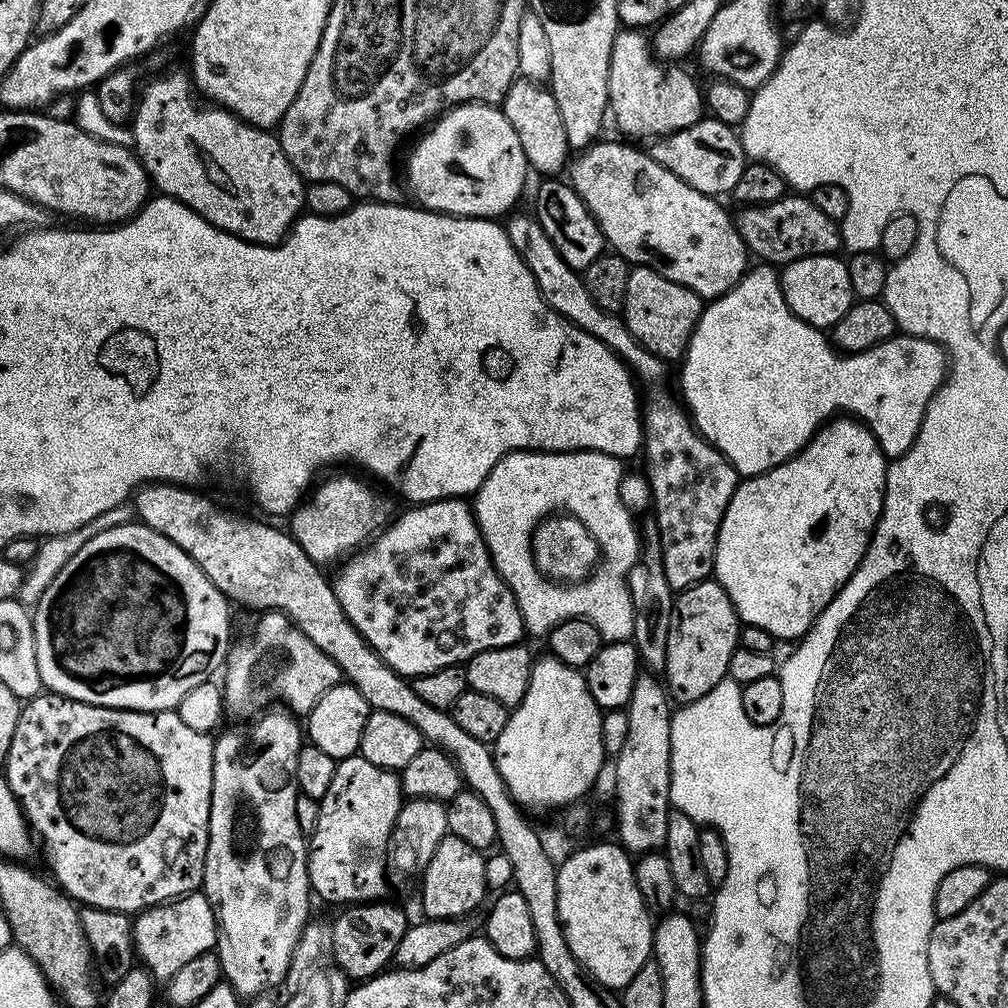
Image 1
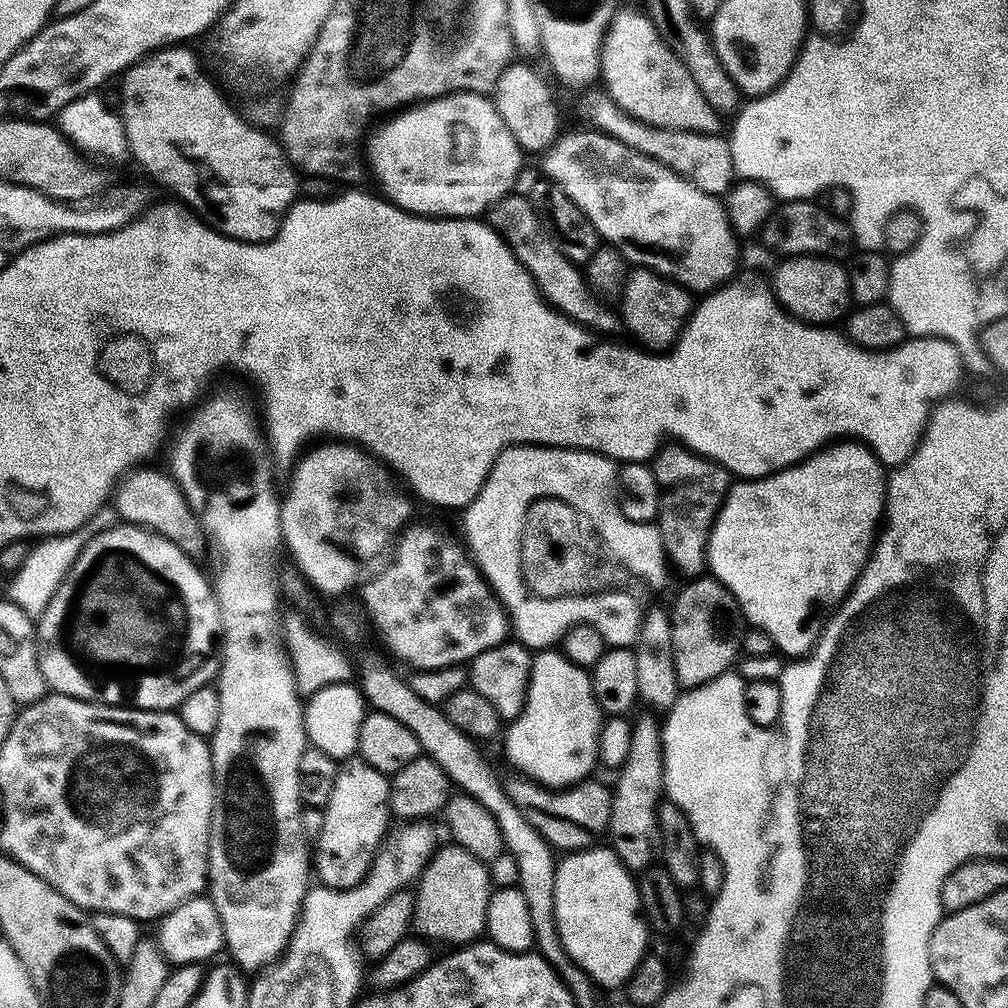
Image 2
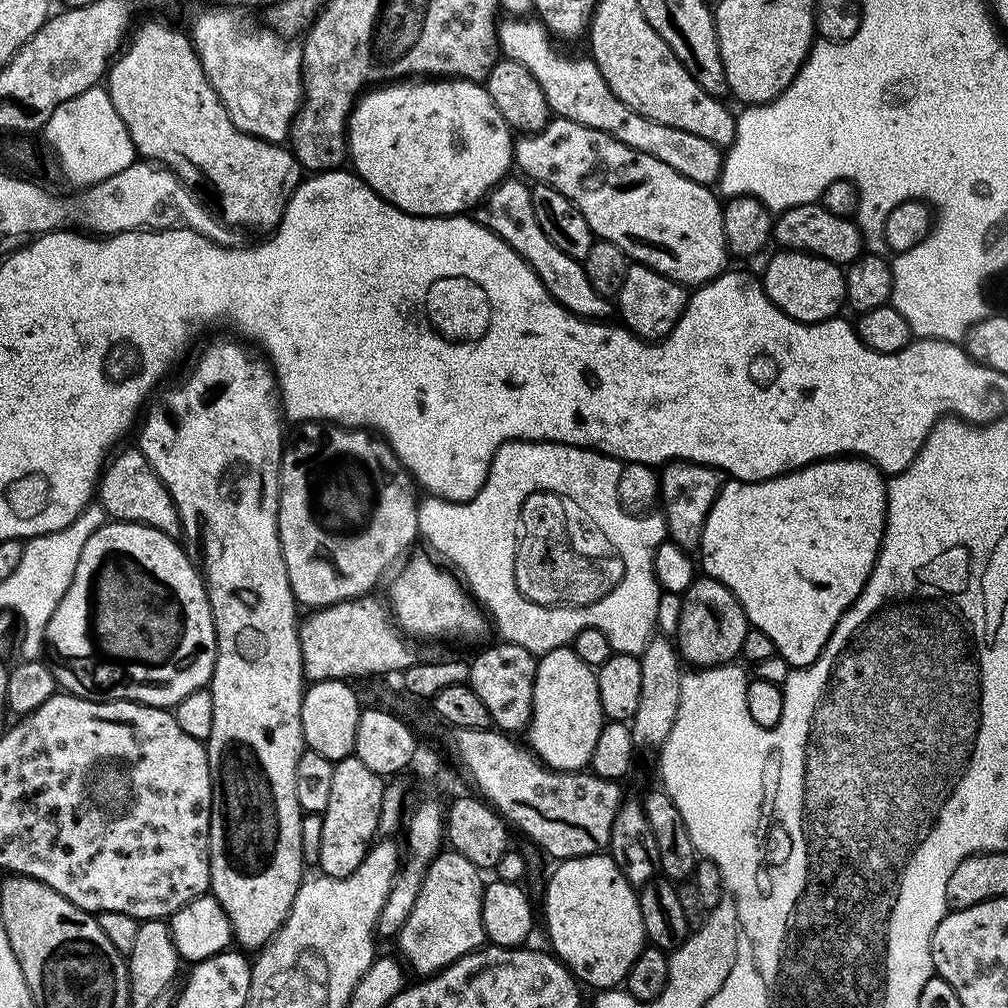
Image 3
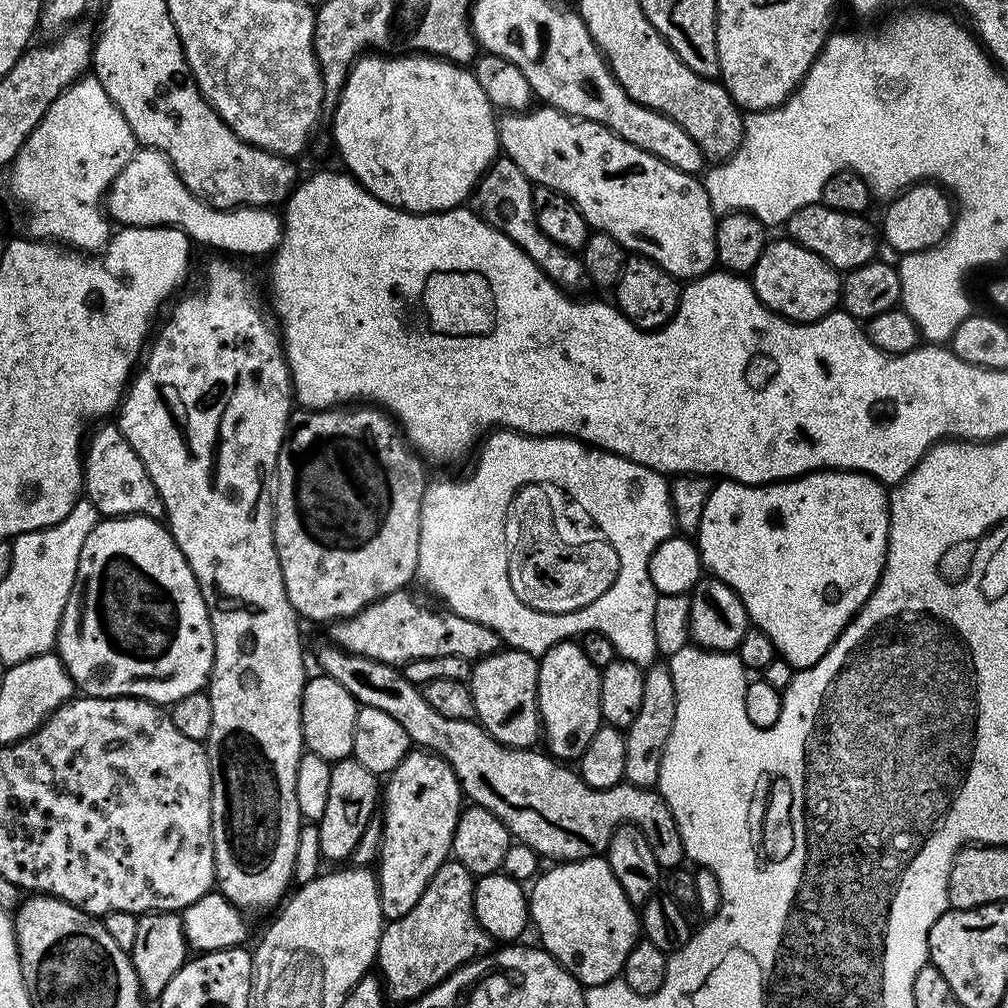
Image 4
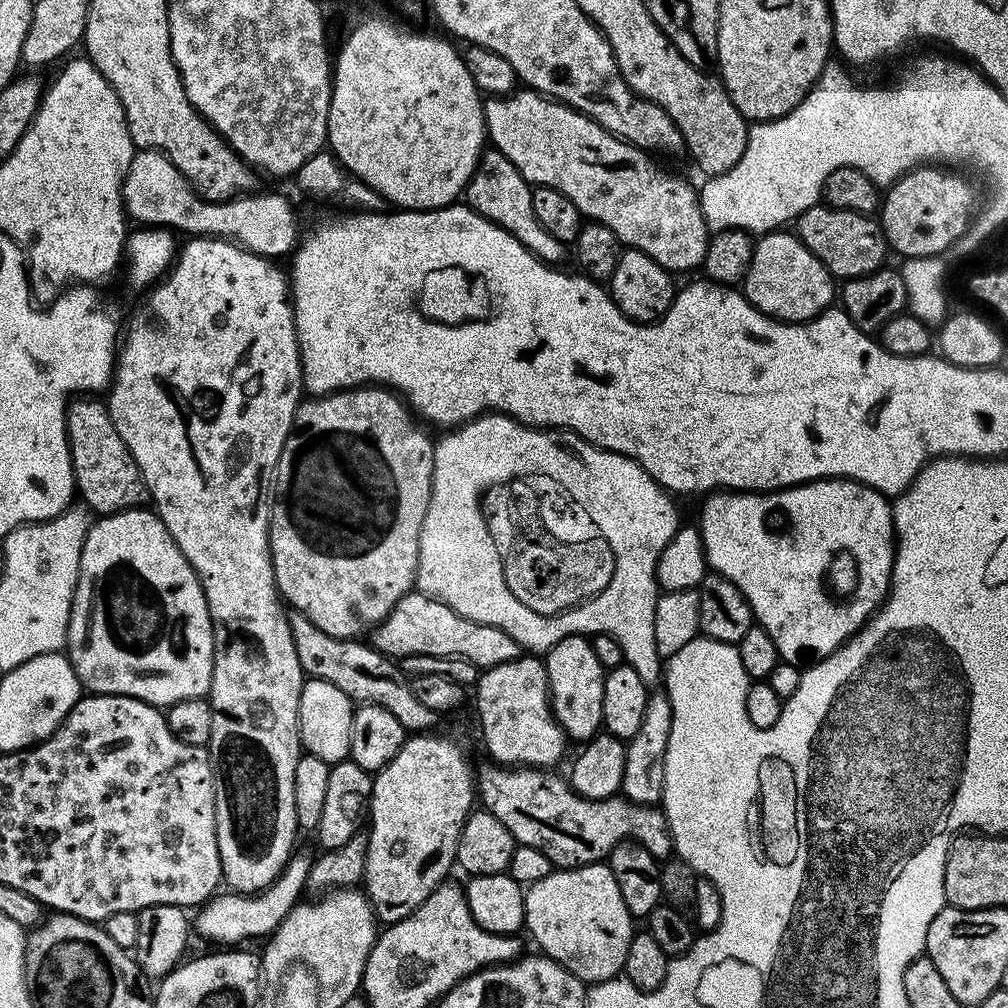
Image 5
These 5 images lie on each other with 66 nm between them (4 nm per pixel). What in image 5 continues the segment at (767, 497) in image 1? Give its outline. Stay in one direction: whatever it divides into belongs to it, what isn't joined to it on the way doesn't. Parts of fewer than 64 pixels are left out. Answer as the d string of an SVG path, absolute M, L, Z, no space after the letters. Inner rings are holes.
M825 478L823 480L809 480L806 484L796 484L793 488L778 488L774 492L733 492L731 490L717 490L707 497L704 509L700 512L698 531L704 543L704 559L707 567L715 575L724 576L746 598L752 607L755 623L774 638L774 646L778 646L781 661L786 664L811 666L834 654L846 640L855 632L859 632L888 598L888 590L892 587L892 567L896 557L896 527L892 525L892 504L889 497L876 491L868 484L859 484L857 480L843 478Z

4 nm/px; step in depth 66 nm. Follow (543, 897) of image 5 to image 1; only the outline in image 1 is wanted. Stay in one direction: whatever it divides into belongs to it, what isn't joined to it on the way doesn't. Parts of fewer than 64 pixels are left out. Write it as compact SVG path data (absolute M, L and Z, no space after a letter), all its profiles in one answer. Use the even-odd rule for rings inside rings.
M619 843L592 844L589 848L580 848L565 864L559 865L558 878L558 914L566 934L566 942L570 942L570 950L602 986L619 990L624 988L642 970L642 966L653 955L652 934L654 916L644 904L642 894L638 890L634 860Z

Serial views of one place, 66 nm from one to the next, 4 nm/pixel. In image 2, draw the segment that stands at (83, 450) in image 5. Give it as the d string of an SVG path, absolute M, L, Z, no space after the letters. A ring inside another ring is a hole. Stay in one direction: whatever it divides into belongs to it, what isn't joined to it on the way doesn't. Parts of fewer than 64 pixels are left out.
M137 466L124 475L110 497L111 507L116 507L116 512L124 519L121 521L125 525L157 532L159 536L174 542L174 546L181 548L186 555L200 558L206 552L206 537L204 527L200 525L200 517L188 505L182 490L171 475L148 467L152 466Z

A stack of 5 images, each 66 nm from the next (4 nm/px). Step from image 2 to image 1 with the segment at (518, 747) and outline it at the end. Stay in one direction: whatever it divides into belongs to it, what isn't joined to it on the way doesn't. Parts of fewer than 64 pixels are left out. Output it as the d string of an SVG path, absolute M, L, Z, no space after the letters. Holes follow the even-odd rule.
M545 655L545 660L537 659L532 666L530 682L522 702L511 709L506 730L498 734L494 745L494 755L498 774L506 782L510 794L525 810L531 808L557 808L563 810L569 804L585 799L584 795L596 784L600 771L604 768L606 753L602 742L602 710L594 702L584 681L581 669L563 664L555 656Z

